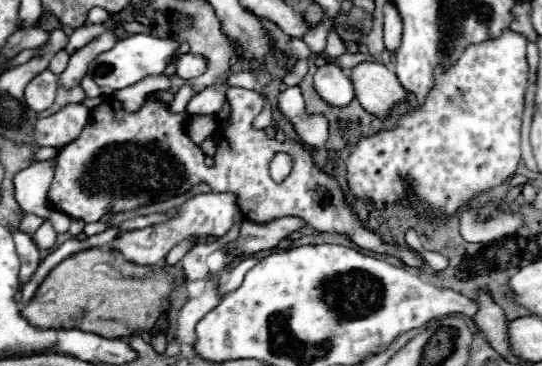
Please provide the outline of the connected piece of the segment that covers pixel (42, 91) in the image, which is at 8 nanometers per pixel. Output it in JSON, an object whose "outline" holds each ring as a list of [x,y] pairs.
{"outline":[[[49,69],[33,77],[25,89],[25,101],[33,111],[45,111],[53,105],[57,93],[57,75]]]}

